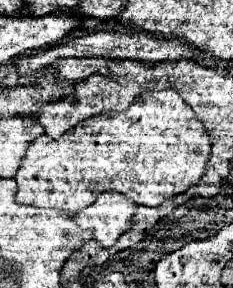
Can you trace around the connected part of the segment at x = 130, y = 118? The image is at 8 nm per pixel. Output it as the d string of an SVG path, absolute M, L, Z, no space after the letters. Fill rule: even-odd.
M174 89L146 91L134 99L126 111L104 111L80 121L74 129L66 131L62 137L52 139L40 135L28 143L26 155L16 173L16 203L32 207L52 207L66 211L80 211L96 201L104 191L118 191L126 199L136 201L136 205L156 207L166 197L184 193L188 187L196 185L204 173L208 161L210 141L204 133L202 123L196 119L192 109Z

